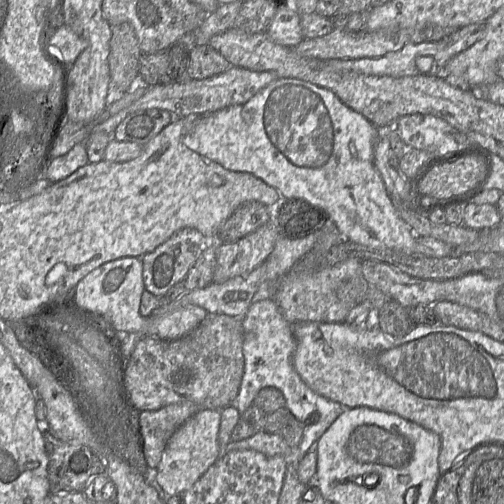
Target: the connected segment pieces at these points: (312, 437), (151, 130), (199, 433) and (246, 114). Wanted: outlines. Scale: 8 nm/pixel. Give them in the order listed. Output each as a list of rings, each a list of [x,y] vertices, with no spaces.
[[[274,298],[258,299],[252,303],[247,314],[242,318],[244,331],[243,356],[244,372],[239,392],[231,403],[239,413],[249,408],[258,392],[265,387],[274,387],[281,391],[285,398],[285,408],[301,423],[304,424],[303,437],[297,447],[287,444],[280,433],[257,431],[249,438],[227,445],[227,451],[254,450],[266,456],[282,456],[286,464],[298,465],[299,461],[309,450],[316,451],[316,442],[332,425],[332,423],[350,407],[332,401],[312,390],[297,373],[293,366],[293,355],[296,341],[292,325],[284,317]]]
[[[150,108],[131,112],[119,123],[112,140],[136,142],[145,146],[174,119],[170,111],[162,109]]]
[[[201,409],[170,437],[155,469],[156,481],[168,496],[181,496],[217,461],[220,421],[219,410]]]
[[[279,78],[260,90],[244,104],[231,105],[216,112],[201,115],[198,123],[183,136],[183,143],[191,150],[210,158],[228,170],[245,172],[260,178],[269,186],[278,190],[283,198],[301,199],[323,209],[333,220],[341,236],[350,242],[376,250],[412,254],[415,253],[416,240],[419,235],[397,212],[391,196],[373,163],[374,146],[382,136],[382,131],[387,131],[387,129],[379,129],[374,126],[366,117],[345,105],[330,90],[297,78]]]

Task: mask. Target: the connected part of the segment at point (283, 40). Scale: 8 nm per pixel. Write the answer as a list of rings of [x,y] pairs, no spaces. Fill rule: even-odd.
[[[291,3],[288,6],[278,6],[266,33],[277,44],[294,48],[304,40],[301,29],[301,14]]]

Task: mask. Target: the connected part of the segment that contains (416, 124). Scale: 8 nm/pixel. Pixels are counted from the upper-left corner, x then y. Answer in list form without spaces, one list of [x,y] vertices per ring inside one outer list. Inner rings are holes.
[[[433,115],[403,116],[394,124],[394,129],[405,147],[426,151],[436,160],[474,145],[464,133]]]

